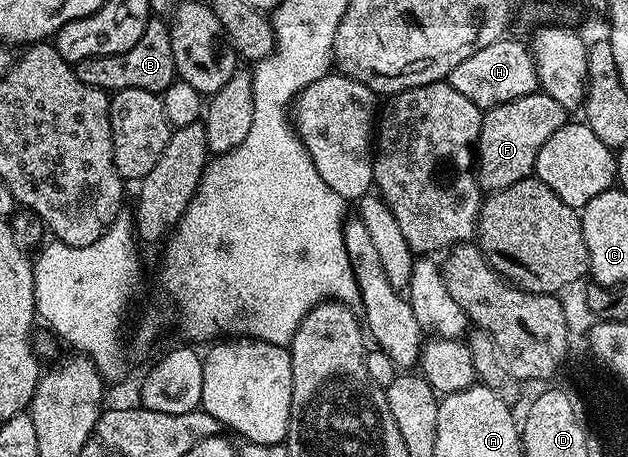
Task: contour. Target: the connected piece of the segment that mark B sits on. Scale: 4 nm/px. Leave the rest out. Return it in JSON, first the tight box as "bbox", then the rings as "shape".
{"bbox":[74,16,177,95],"shape":[[[152,16],[145,24],[145,32],[141,32],[141,40],[137,40],[137,44],[129,48],[129,52],[93,56],[74,63],[74,67],[77,80],[81,80],[81,84],[89,84],[98,90],[114,92],[125,88],[145,88],[145,92],[162,95],[169,84],[177,81],[170,25],[162,17]]]}

